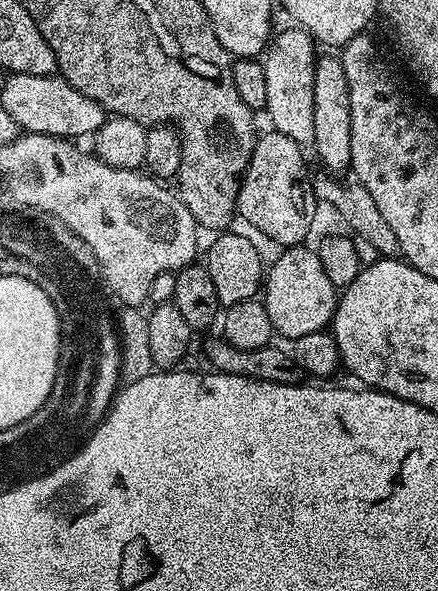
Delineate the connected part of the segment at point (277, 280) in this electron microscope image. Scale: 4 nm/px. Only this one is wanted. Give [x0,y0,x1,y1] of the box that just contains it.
[262,245,338,341]

